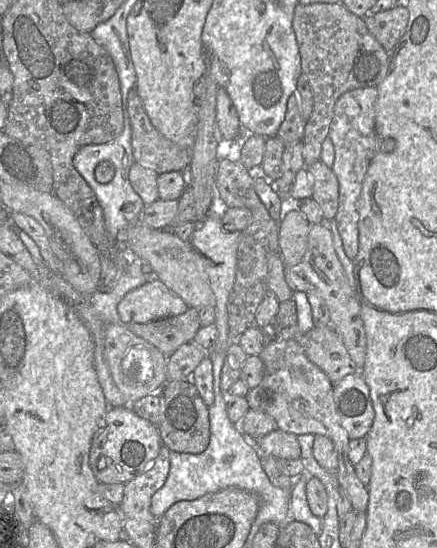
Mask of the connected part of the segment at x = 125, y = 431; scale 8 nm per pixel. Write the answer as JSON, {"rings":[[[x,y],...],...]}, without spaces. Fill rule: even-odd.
{"rings":[[[129,405],[110,407],[92,437],[89,464],[100,483],[127,483],[141,475],[159,454],[158,426],[138,416]]]}

